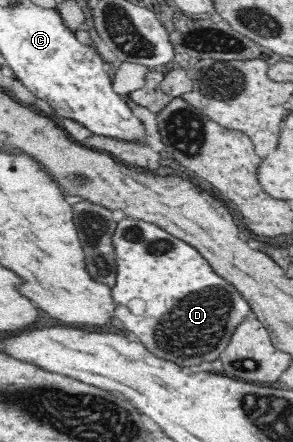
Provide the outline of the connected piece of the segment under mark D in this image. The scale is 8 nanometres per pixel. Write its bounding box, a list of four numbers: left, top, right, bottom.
[112,217,253,367]

